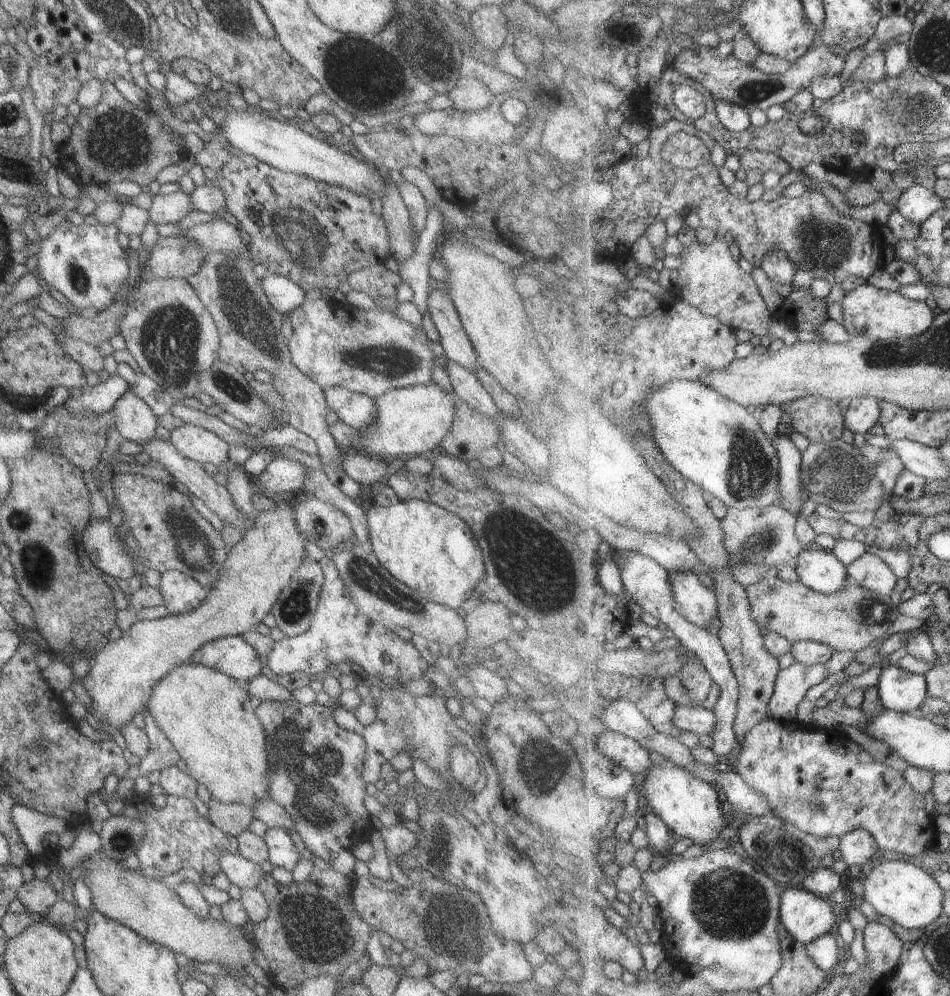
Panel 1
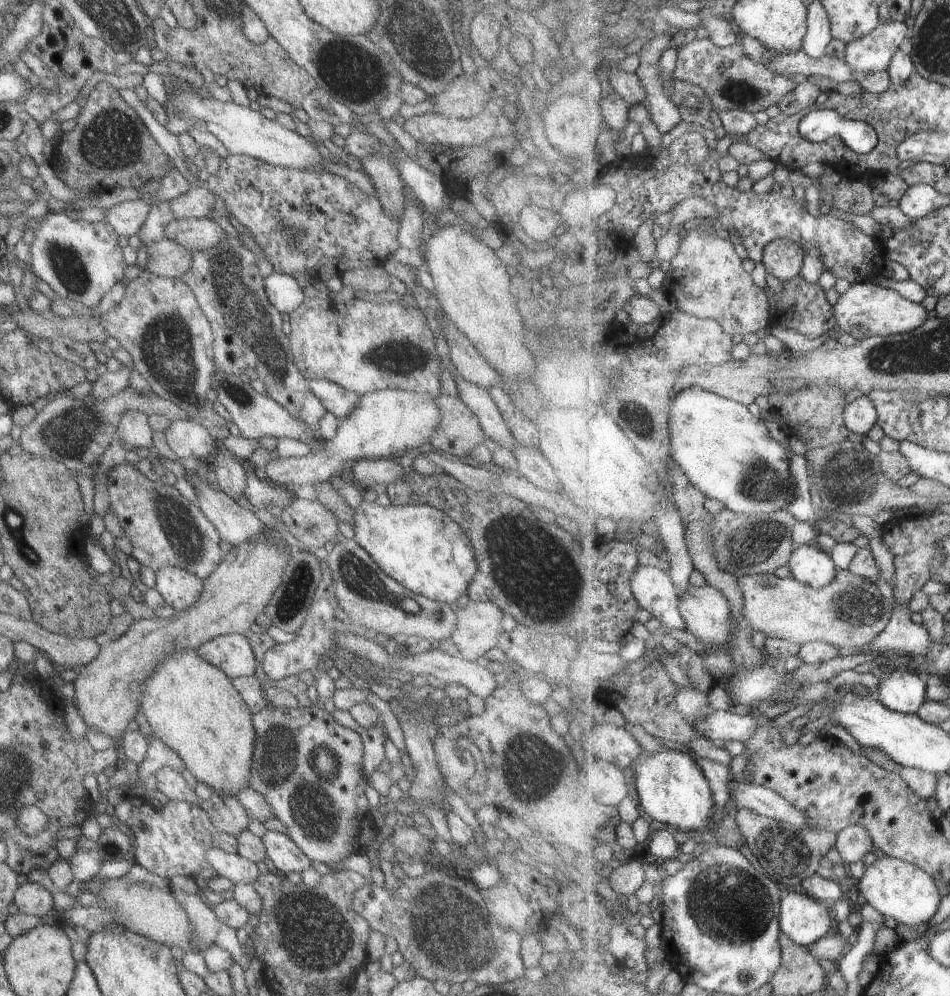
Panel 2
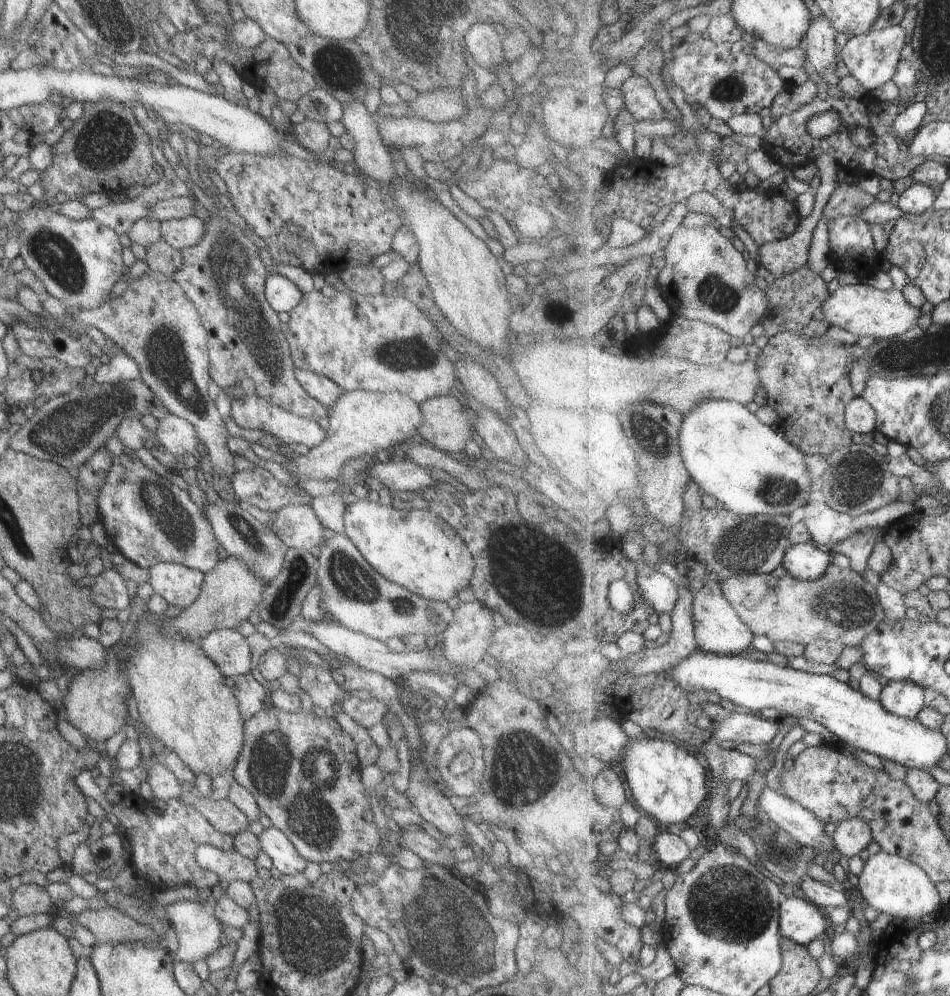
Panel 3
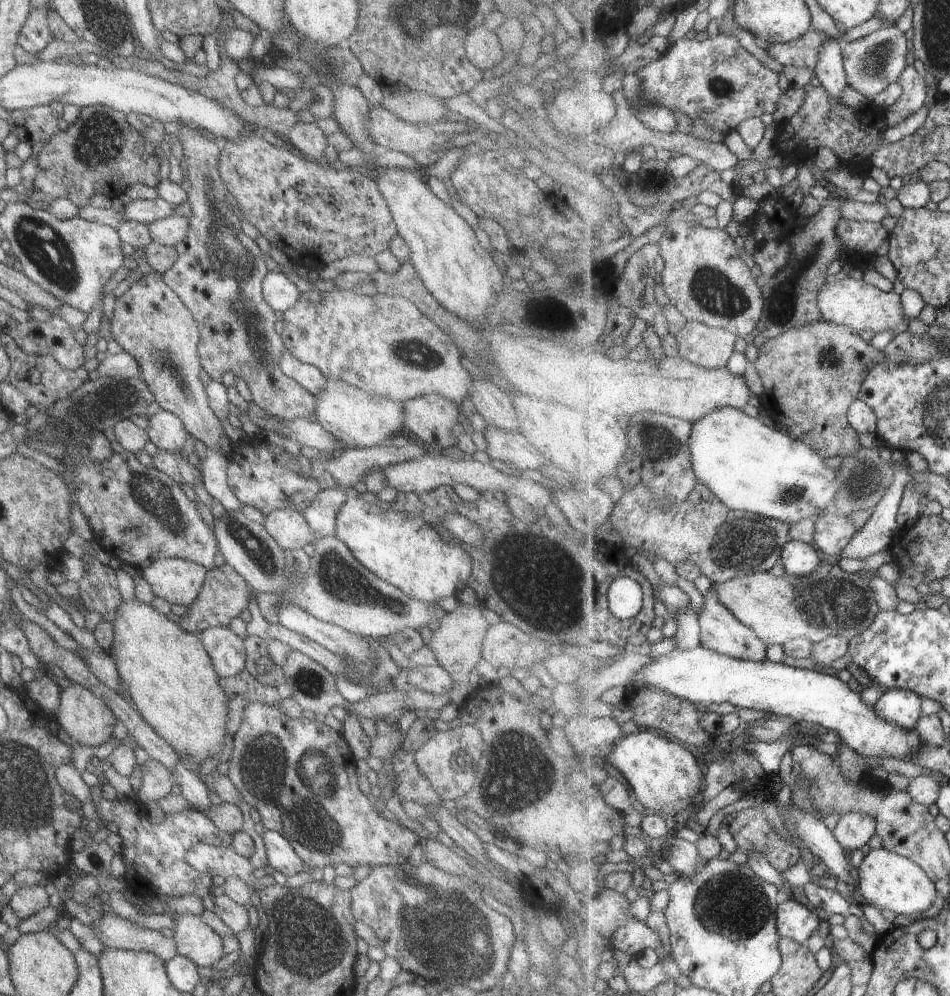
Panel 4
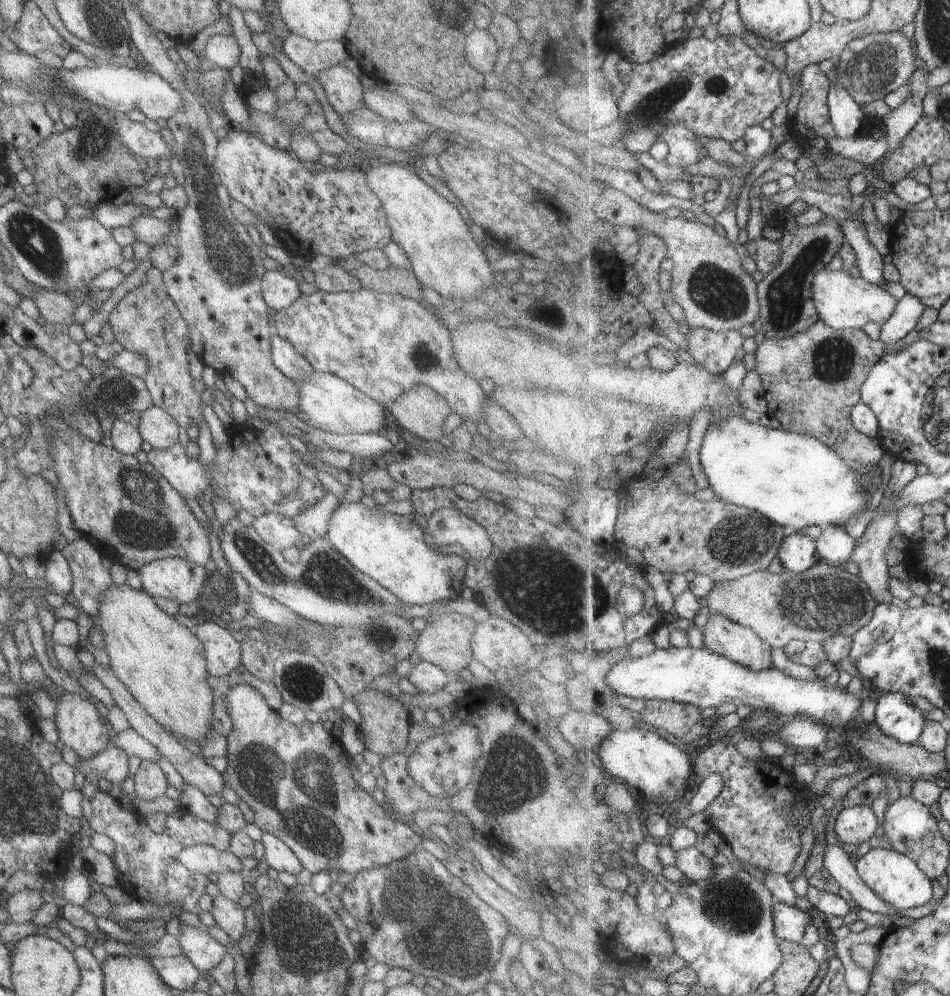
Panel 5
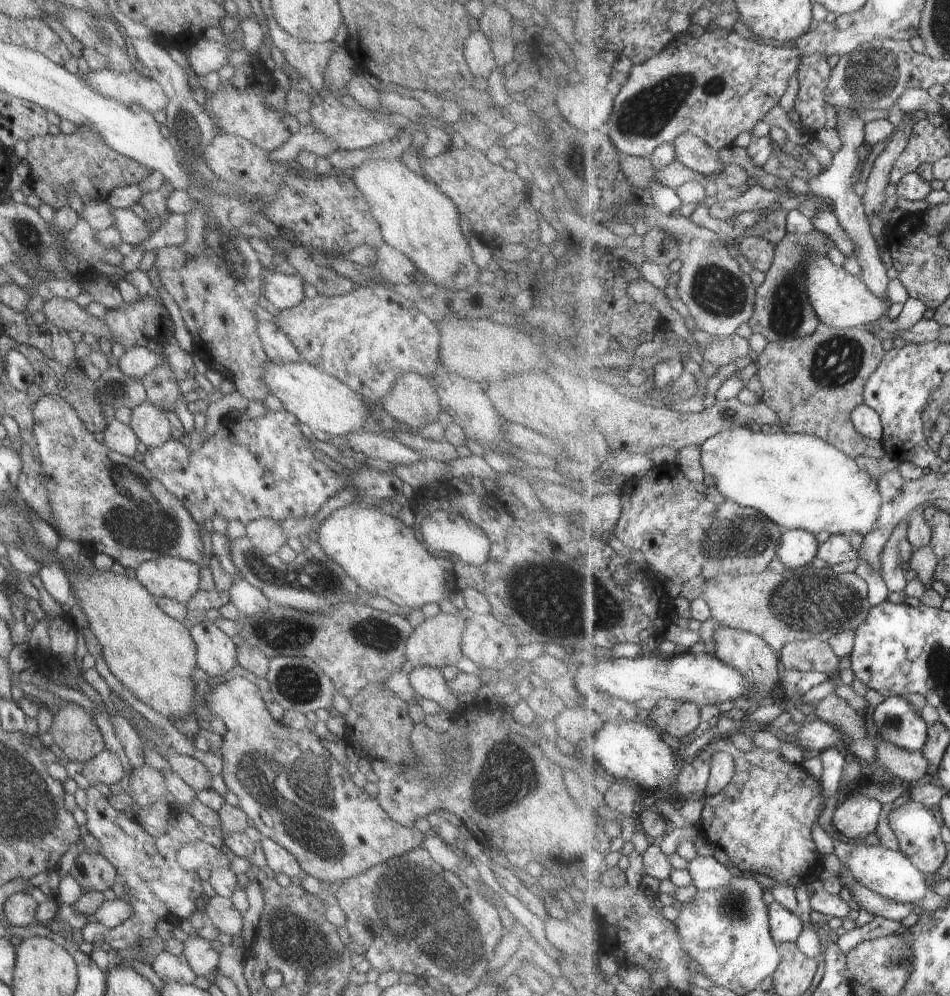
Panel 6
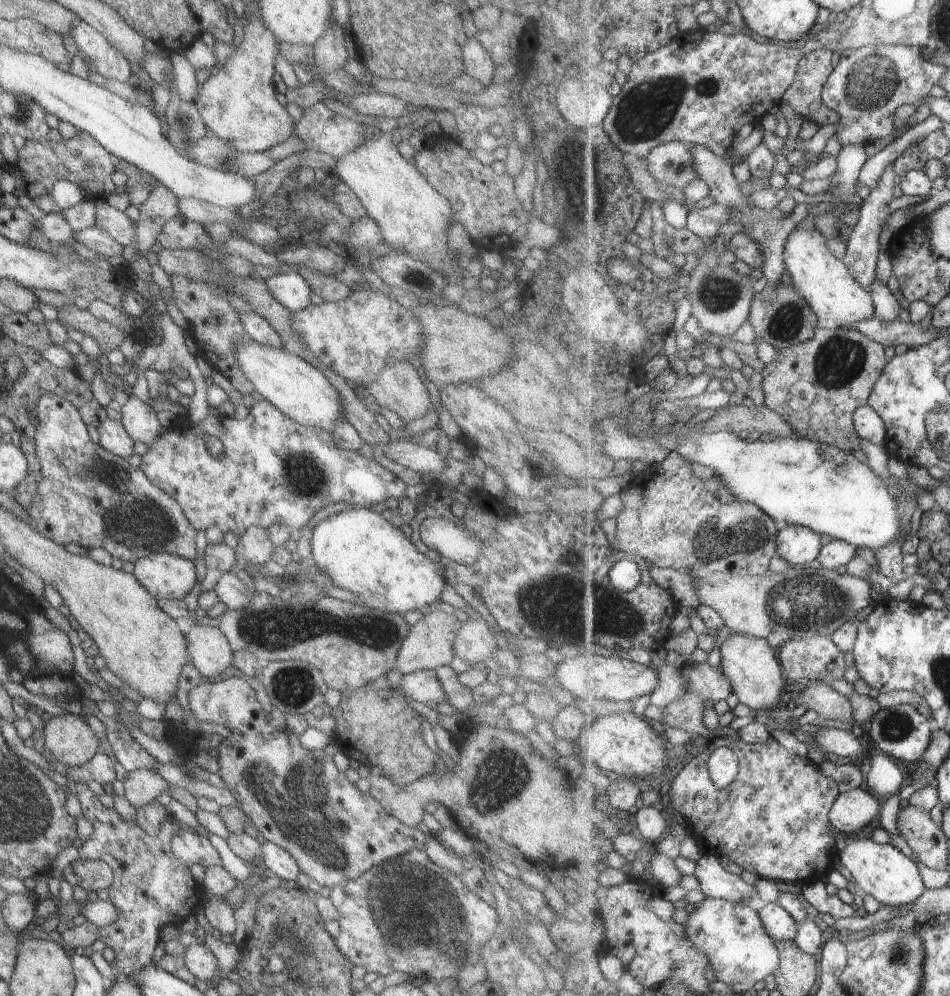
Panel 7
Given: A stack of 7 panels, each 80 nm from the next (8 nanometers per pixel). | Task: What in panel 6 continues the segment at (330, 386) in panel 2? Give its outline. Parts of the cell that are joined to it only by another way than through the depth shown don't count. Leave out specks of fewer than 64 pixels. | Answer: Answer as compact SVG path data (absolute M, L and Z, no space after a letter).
M258 321L256 323L256 333L269 361L286 363L301 360L289 337L285 336L273 322Z

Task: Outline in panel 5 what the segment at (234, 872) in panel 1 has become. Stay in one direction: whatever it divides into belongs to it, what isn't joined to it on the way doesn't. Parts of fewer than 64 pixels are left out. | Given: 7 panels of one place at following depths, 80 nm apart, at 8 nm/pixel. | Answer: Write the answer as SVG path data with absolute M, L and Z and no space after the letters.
M208 844L193 845L180 850L177 860L192 873L204 875L223 871L242 873L241 863L227 849L218 850Z

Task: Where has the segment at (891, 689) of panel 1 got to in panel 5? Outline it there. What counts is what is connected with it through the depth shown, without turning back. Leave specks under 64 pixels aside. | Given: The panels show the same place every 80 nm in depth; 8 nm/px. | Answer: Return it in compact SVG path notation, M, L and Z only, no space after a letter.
M885 693L877 700L874 726L899 742L918 743L925 723L925 714L915 706L912 696Z

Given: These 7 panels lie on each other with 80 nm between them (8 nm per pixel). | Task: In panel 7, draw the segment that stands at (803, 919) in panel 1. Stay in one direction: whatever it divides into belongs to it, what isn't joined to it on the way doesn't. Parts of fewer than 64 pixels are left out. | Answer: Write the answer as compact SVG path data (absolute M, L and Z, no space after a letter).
M778 902L761 904L760 915L768 933L776 941L795 941L799 931L798 920Z

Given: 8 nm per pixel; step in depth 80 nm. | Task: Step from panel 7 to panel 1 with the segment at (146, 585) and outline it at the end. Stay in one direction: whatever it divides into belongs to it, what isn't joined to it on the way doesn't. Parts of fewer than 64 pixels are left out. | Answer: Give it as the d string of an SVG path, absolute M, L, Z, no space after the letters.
M169 569L160 575L156 589L169 615L180 615L193 610L207 594L207 589L178 570Z

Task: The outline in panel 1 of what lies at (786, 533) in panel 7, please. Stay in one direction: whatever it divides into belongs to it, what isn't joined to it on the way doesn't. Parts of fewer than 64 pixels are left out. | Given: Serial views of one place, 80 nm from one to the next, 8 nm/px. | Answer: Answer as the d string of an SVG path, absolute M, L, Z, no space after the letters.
M805 550L795 568L803 584L826 595L842 591L850 584L847 567L831 550Z

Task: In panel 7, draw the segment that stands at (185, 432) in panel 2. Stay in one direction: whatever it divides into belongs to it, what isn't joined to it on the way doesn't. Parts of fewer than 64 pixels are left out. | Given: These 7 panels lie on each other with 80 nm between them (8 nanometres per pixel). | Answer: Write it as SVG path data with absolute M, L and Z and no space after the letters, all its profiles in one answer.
M135 396L121 401L119 422L134 442L142 442L147 447L163 433L155 411Z

